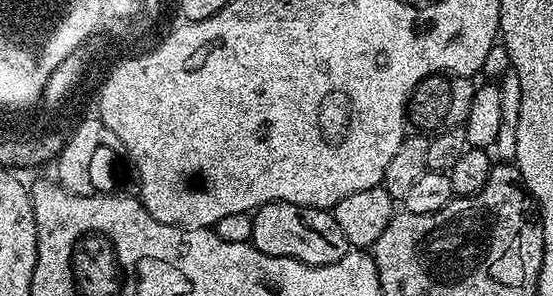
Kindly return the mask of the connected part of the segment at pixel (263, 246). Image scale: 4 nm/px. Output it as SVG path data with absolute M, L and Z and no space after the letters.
M271 201L254 210L250 244L265 255L288 257L310 265L337 263L337 259L349 252L345 234L341 232L341 227L337 227L334 212L308 205L294 205L288 201Z

